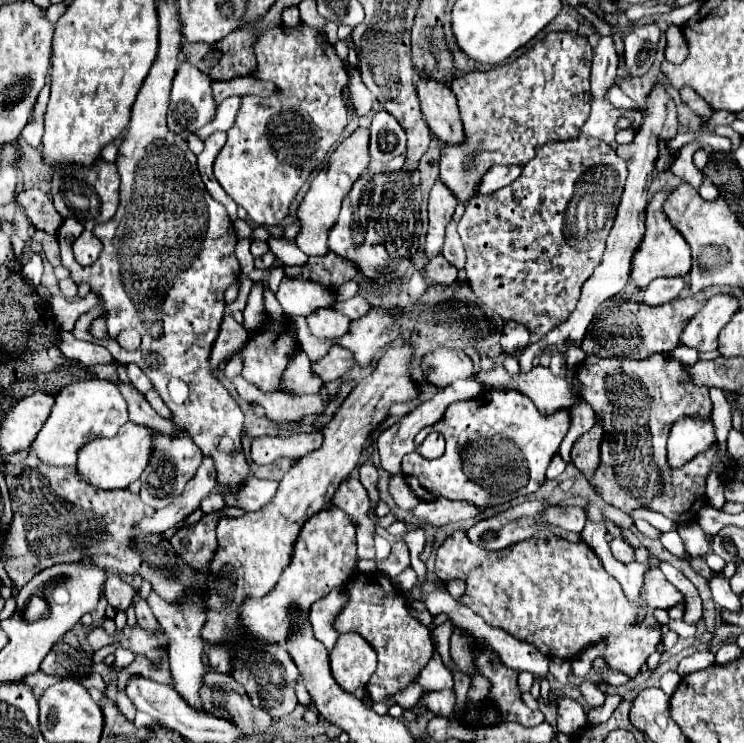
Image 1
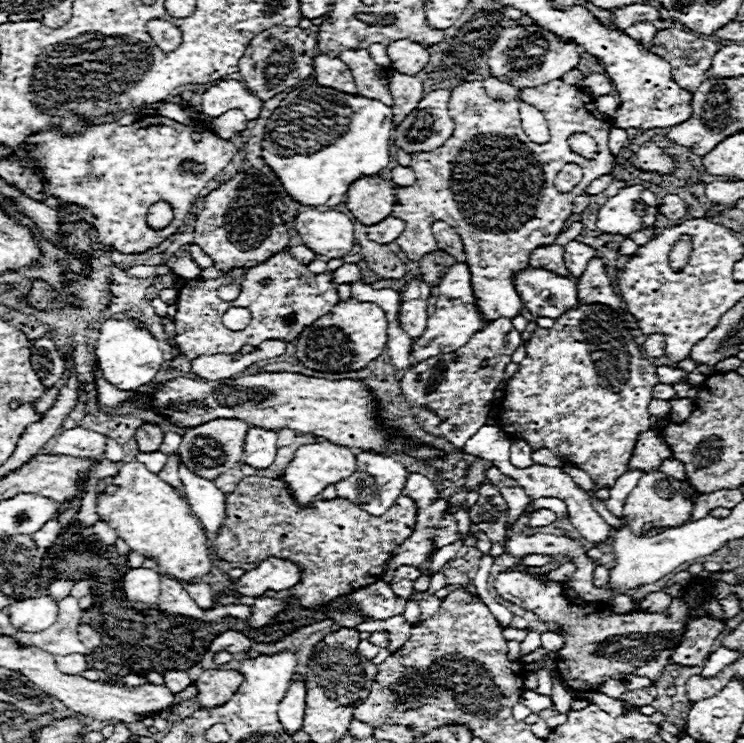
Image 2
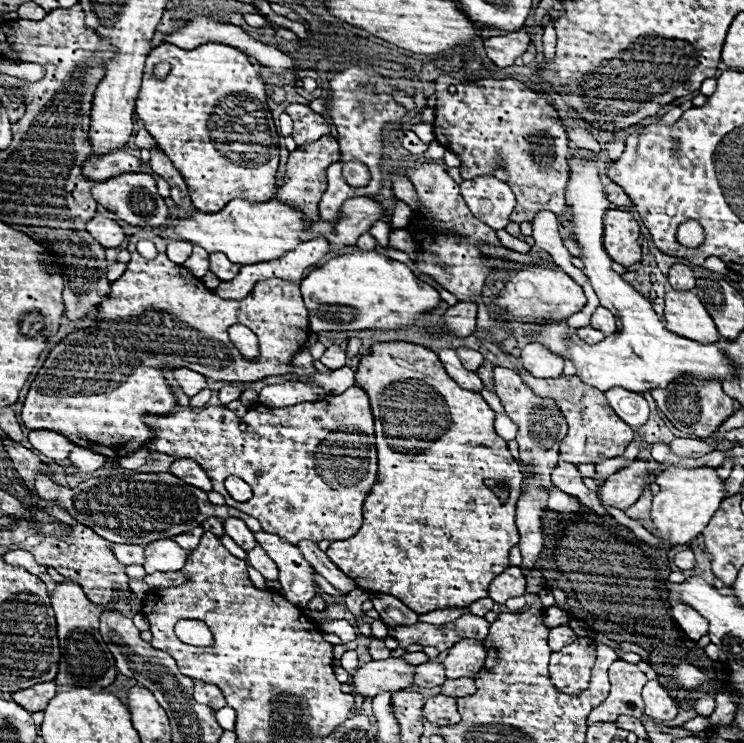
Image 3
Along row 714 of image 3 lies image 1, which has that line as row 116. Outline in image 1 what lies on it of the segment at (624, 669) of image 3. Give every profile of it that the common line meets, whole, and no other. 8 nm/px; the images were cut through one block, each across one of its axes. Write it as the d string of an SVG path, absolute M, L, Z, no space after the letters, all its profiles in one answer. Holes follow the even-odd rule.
M598 98L598 100L592 102L592 112L590 112L586 124L582 126L582 134L594 136L598 140L604 140L606 144L612 144L614 142L614 134L616 134L616 122L618 122L620 116L630 118L634 126L640 126L640 122L642 122L642 114L640 112L618 110L608 100Z

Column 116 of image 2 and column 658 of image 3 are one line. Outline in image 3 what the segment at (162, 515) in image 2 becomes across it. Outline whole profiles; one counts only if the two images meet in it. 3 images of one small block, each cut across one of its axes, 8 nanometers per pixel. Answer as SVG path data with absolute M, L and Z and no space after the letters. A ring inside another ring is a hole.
M668 466L660 474L656 474L656 484L660 486L660 490L652 498L650 520L656 532L676 546L694 540L706 528L706 524L718 510L720 502L724 500L724 482L712 468Z

